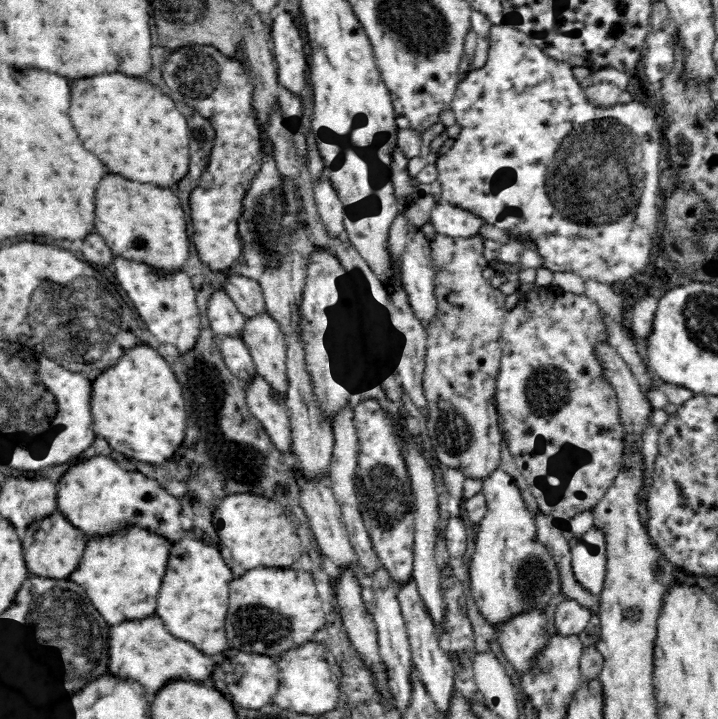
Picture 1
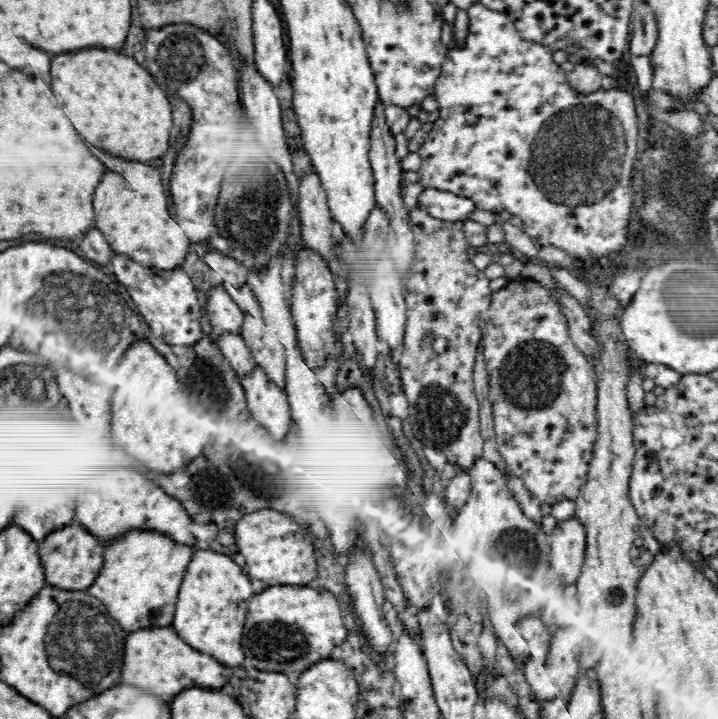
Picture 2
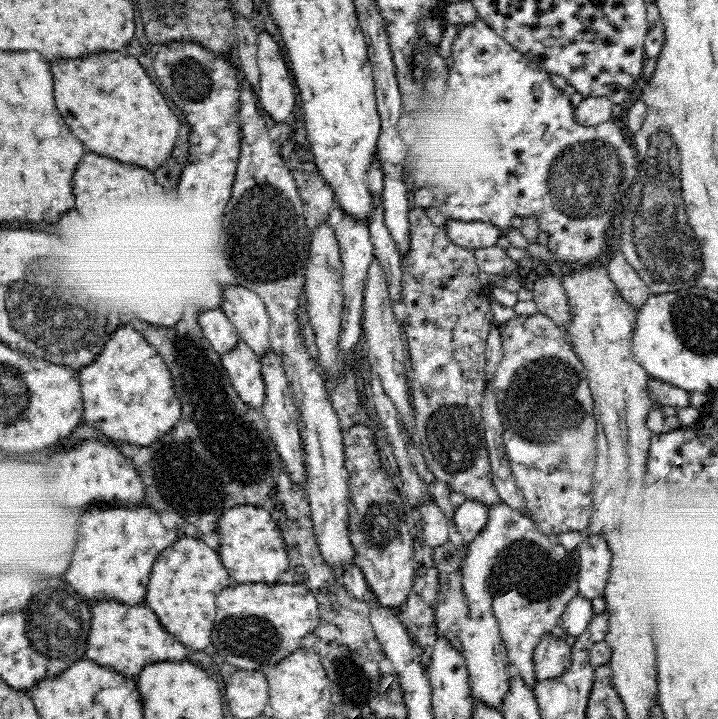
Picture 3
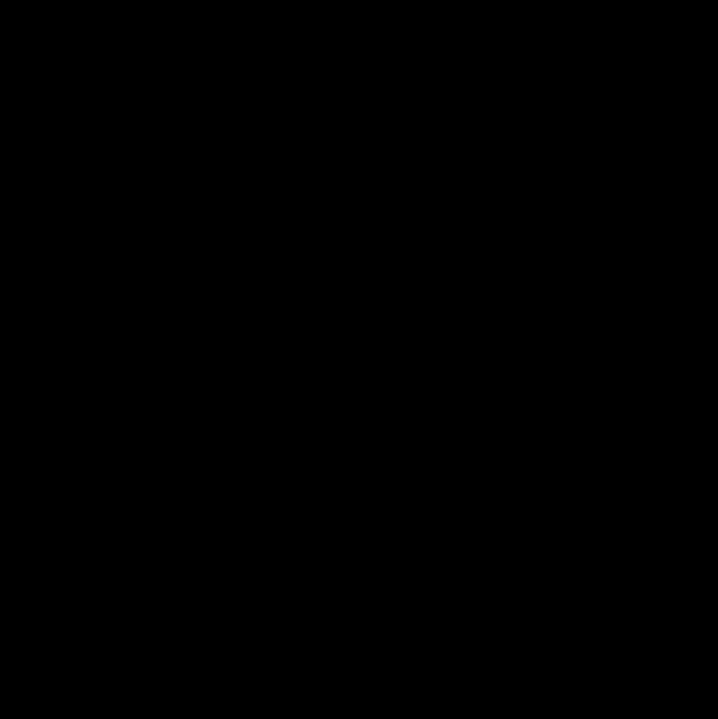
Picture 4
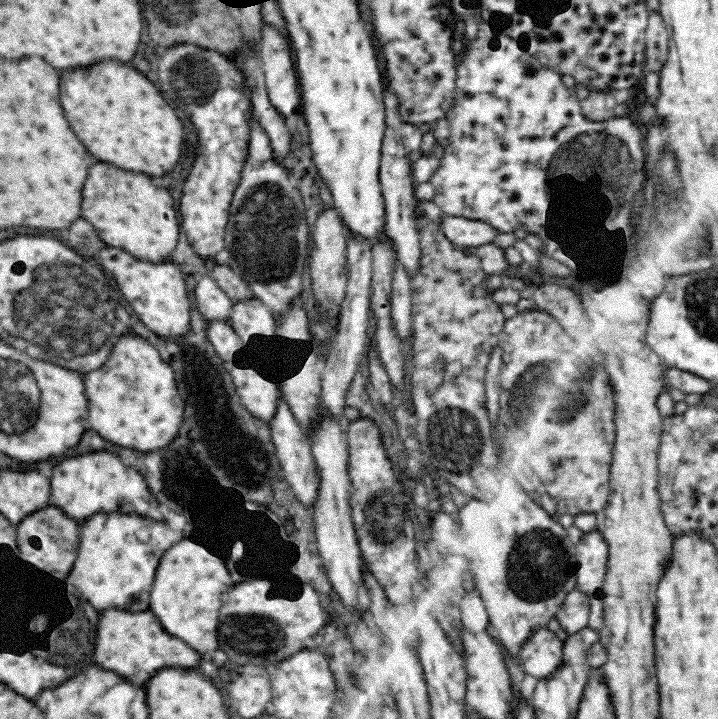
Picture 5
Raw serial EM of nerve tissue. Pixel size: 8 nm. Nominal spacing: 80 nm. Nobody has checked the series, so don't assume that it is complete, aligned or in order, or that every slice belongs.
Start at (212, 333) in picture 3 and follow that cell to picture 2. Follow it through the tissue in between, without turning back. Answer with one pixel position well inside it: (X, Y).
(235, 351)

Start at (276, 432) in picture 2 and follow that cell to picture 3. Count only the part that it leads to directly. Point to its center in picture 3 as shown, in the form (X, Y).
(244, 369)

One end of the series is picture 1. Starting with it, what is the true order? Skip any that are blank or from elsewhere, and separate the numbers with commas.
1, 2, 5, 3

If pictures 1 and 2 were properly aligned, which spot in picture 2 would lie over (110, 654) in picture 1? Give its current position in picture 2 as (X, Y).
(128, 671)

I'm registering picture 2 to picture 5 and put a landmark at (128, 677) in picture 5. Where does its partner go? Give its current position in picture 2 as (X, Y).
(152, 686)

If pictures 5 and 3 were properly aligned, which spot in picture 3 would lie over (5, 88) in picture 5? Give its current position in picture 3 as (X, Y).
(1, 89)

